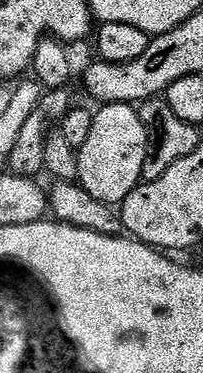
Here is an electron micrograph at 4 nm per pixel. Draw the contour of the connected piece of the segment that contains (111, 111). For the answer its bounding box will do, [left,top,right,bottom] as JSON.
[77,104,150,207]

